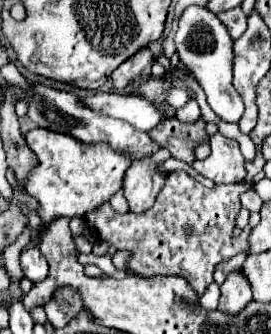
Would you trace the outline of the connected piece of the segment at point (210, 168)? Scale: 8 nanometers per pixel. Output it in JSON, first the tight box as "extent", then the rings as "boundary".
{"extent":[191,132,245,184],"boundary":[[[219,132],[209,136],[209,142],[211,154],[205,160],[195,160],[191,166],[215,184],[231,184],[245,180],[245,158],[239,150],[239,144]]]}

